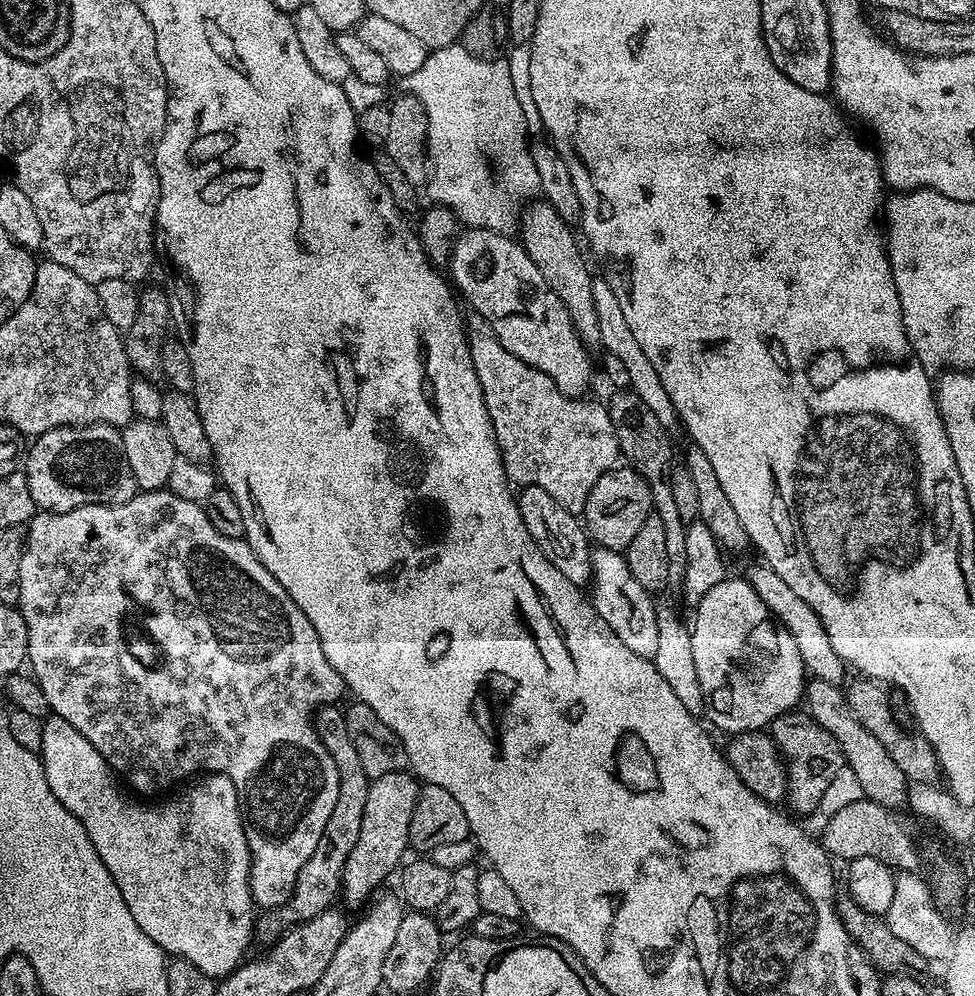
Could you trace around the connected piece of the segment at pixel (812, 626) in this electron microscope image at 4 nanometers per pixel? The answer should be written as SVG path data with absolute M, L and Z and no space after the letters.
M757 562L746 573L746 579L750 586L754 586L758 598L762 598L762 602L766 602L776 623L786 629L790 638L794 638L794 646L798 646L798 654L802 654L805 673L822 682L843 685L846 665L844 661L840 660L834 646L830 646L830 638L826 634L818 614L814 614L814 610L806 602L802 602L802 598L798 598L798 594L794 594L794 590L782 577L774 574L774 570L769 564Z

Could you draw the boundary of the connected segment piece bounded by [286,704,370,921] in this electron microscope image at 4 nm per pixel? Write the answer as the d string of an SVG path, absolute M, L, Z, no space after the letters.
M327 704L316 711L314 723L322 746L326 746L330 758L334 758L336 763L338 802L334 802L334 814L330 814L330 822L326 822L326 830L322 830L322 838L318 838L314 854L306 858L306 866L302 866L296 879L292 899L286 905L287 911L292 911L297 921L314 918L337 903L336 900L342 892L346 858L350 850L354 850L354 842L358 842L358 833L362 831L362 814L366 807L366 794L370 783L366 770L362 770L358 750L354 750L354 742L350 742L343 711L336 704Z

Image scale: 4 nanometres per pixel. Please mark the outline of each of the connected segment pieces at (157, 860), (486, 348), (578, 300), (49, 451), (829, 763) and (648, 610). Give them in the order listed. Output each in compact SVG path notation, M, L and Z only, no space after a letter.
M55 714L49 715L42 723L42 746L38 755L44 765L46 782L50 782L52 799L62 802L62 806L66 806L66 810L70 810L70 814L74 814L74 818L78 822L82 822L90 842L94 842L94 850L98 850L98 858L102 858L106 870L110 870L110 878L114 878L114 882L118 882L118 890L122 890L122 898L126 898L126 906L130 906L130 914L134 914L134 922L138 922L138 926L142 926L142 934L146 934L146 938L153 940L169 957L190 962L194 966L198 966L198 970L202 970L202 974L207 976L223 978L240 967L245 959L244 951L247 950L248 943L252 940L252 931L256 928L258 905L252 898L252 887L250 886L252 852L248 849L248 835L244 829L240 799L234 782L230 782L230 778L225 776L201 775L199 779L192 782L197 782L197 784L189 783L187 785L189 788L181 794L180 816L176 816L176 804L172 800L164 800L161 804L143 804L140 801L143 799L125 791L116 773L112 771L112 767L102 758L102 754L98 754L98 750L94 750L94 746L90 746L90 742L86 742L86 738L82 738L82 734L78 734L78 730L74 730L74 726L70 726L70 722L66 722L66 718Z
M475 314L469 317L466 331L470 358L486 398L486 410L494 426L504 473L513 485L542 486L558 506L583 513L594 482L617 467L621 459L620 443L607 407L589 398L565 396L542 370L514 358L482 317Z
M532 202L523 209L518 220L519 243L523 244L526 254L542 270L542 278L546 278L546 286L562 298L566 310L570 314L570 322L574 322L574 330L585 346L600 344L598 334L598 314L594 311L593 273L588 273L588 264L580 257L580 248L576 245L573 225L558 218L558 210L547 202Z
M74 424L70 428L55 428L49 432L43 432L40 436L35 437L31 441L28 449L28 458L24 462L23 474L30 482L30 498L34 498L37 509L46 512L69 512L75 508L81 508L87 504L121 504L130 498L134 498L137 494L136 483L134 482L134 474L130 470L130 462L126 462L126 450L124 443L120 437L121 429L110 426L109 424Z
M804 710L786 712L773 720L770 735L786 765L786 804L793 808L793 813L814 811L819 806L820 799L827 794L828 787L839 778L840 771L843 773L846 768L844 751L838 738L834 738L834 734L827 732Z
M593 547L591 588L591 602L598 614L602 614L606 626L610 626L610 630L614 630L614 634L618 634L618 639L627 648L634 650L634 654L652 660L658 654L658 604L657 601L652 601L655 600L653 593L646 591L642 582L634 578L627 555L609 548Z

